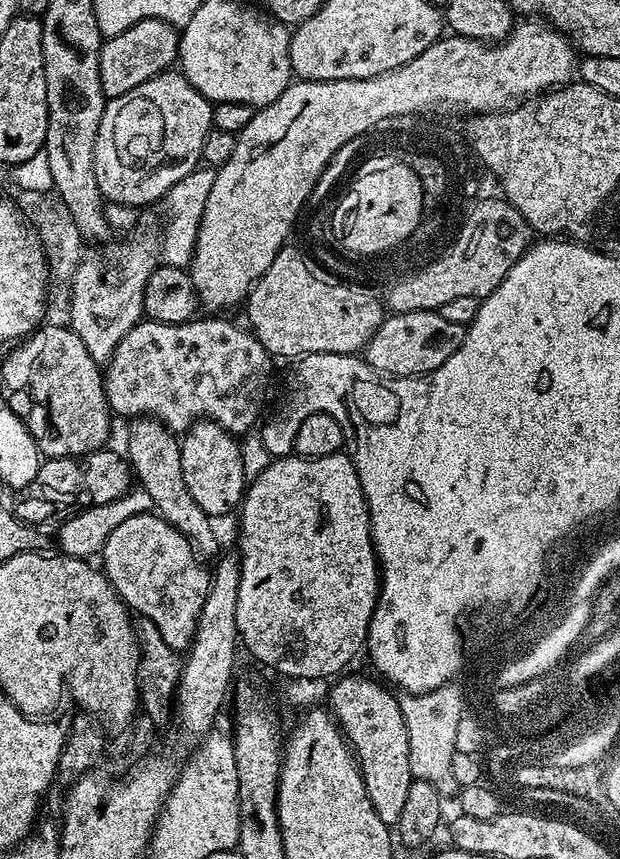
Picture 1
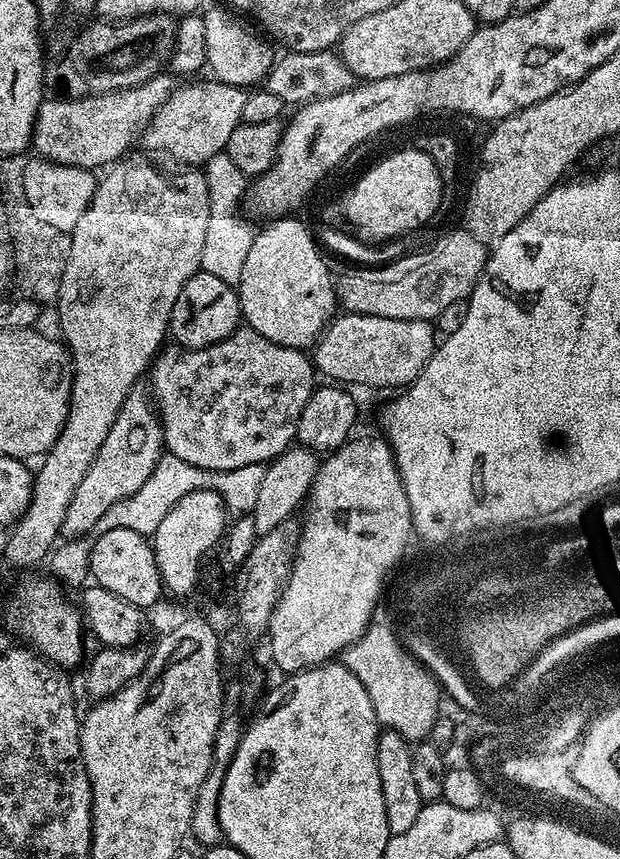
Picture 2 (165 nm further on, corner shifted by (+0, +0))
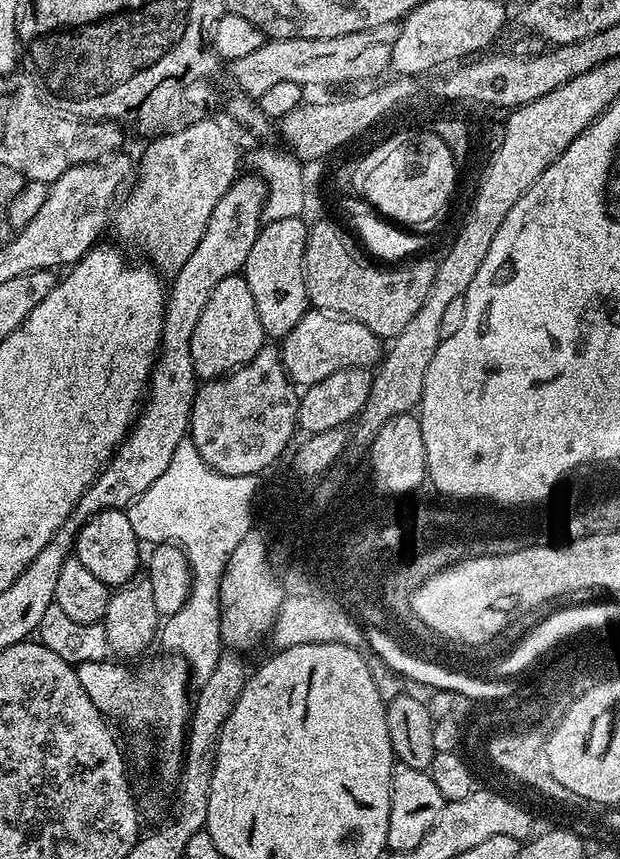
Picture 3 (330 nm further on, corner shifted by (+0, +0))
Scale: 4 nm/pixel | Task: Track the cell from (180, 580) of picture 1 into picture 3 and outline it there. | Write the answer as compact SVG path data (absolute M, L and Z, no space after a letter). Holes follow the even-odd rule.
M111 508L94 514L80 527L74 541L74 558L98 578L98 582L108 585L115 590L135 579L142 568L142 552L140 556L141 537L138 528L132 525L127 511ZM137 536L137 537L136 537Z

